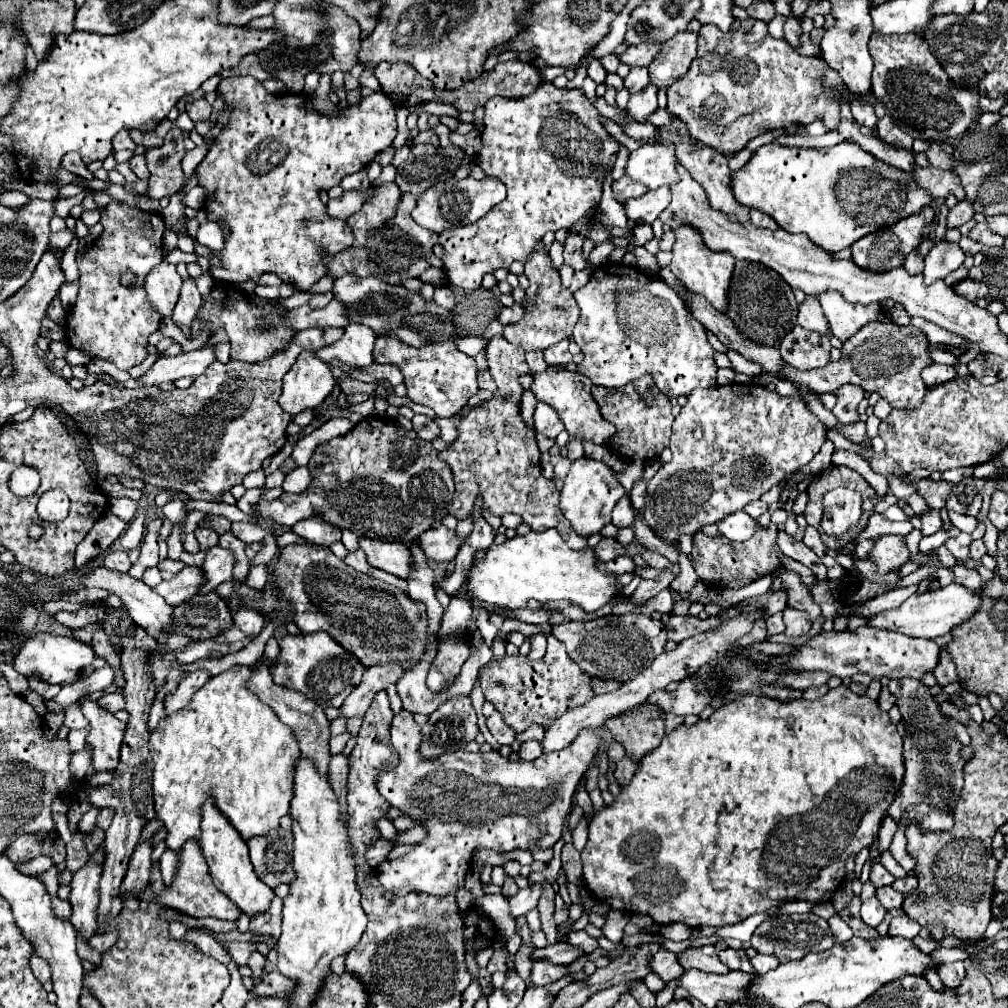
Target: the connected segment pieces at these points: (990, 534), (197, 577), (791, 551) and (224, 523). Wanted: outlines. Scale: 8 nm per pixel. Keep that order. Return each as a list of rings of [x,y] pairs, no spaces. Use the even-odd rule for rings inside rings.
[[[985,517],[983,523],[986,526],[986,534],[984,534],[984,544],[986,544],[986,548],[988,548],[988,554],[990,556],[994,556],[996,554],[996,542],[998,542],[998,536],[1000,536],[1000,532],[994,528],[994,525],[990,522],[988,517]]]
[[[184,568],[180,570],[172,580],[164,580],[154,590],[166,598],[170,606],[178,606],[192,598],[198,592],[198,582],[202,582],[202,570],[200,568]]]
[[[784,530],[778,532],[778,540],[776,540],[776,542],[778,542],[780,550],[782,550],[786,556],[790,556],[790,558],[802,562],[804,566],[808,566],[818,578],[826,578],[826,568],[824,568],[822,560],[820,560],[804,542],[798,542],[794,536],[786,534]]]
[[[206,516],[202,520],[202,526],[208,526],[208,528],[214,528],[218,534],[224,534],[230,530],[230,520],[226,520],[224,516]]]

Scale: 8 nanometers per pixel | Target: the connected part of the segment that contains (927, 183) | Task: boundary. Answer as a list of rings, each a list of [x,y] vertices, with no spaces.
[[[916,166],[910,176],[914,178],[914,182],[928,190],[932,194],[932,198],[944,198],[946,194],[956,194],[958,200],[964,198],[964,190],[958,182],[958,178],[950,172],[950,170],[940,170],[940,168],[920,168]]]

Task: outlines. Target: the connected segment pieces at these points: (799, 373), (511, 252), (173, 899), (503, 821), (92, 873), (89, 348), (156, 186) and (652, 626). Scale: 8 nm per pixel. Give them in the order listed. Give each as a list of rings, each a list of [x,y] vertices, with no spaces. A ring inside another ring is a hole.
[[[870,322],[854,334],[854,338],[846,340],[842,346],[842,358],[838,362],[830,362],[824,368],[798,370],[790,364],[780,368],[782,380],[802,384],[808,390],[818,394],[836,392],[844,384],[858,384],[866,392],[878,392],[892,408],[914,408],[920,406],[924,398],[924,382],[920,378],[920,370],[932,364],[928,352],[928,338],[916,330],[912,336],[912,326],[898,326],[894,322]]]
[[[542,82],[536,92],[532,92],[530,96],[526,98],[502,98],[502,96],[496,96],[492,98],[490,102],[486,102],[484,106],[486,114],[484,114],[484,130],[482,130],[482,148],[478,150],[476,158],[478,158],[478,166],[484,170],[486,176],[494,176],[494,178],[500,178],[506,188],[508,188],[508,196],[506,200],[502,200],[500,204],[496,204],[484,218],[480,218],[478,222],[470,224],[470,226],[460,226],[460,228],[454,228],[454,230],[444,230],[440,232],[440,240],[438,244],[444,248],[444,256],[442,256],[442,262],[444,262],[444,272],[448,276],[448,282],[452,286],[458,286],[462,290],[476,290],[480,288],[480,282],[482,282],[482,276],[488,274],[488,272],[494,272],[498,268],[510,268],[510,264],[514,260],[526,260],[528,254],[534,250],[534,244],[548,232],[548,230],[560,230],[560,228],[572,228],[590,208],[594,208],[598,202],[600,202],[600,196],[602,196],[602,182],[604,182],[604,172],[608,168],[614,166],[616,162],[616,154],[618,154],[618,142],[604,130],[604,126],[600,124],[598,120],[598,112],[596,108],[590,104],[590,100],[582,94],[582,90],[576,90],[576,88],[556,88],[554,84],[550,82]]]
[[[186,840],[178,854],[178,868],[174,874],[174,880],[170,886],[162,890],[162,894],[156,898],[156,904],[174,908],[176,912],[188,914],[192,918],[220,918],[220,920],[238,920],[240,910],[238,906],[226,898],[226,894],[218,892],[218,888],[212,884],[212,878],[208,874],[208,866],[204,862],[204,856],[200,852],[200,846],[196,840]]]
[[[400,710],[395,714],[390,728],[390,741],[399,754],[398,766],[394,770],[382,770],[378,774],[378,792],[390,802],[390,806],[400,808],[406,816],[414,818],[420,826],[426,828],[426,838],[416,844],[412,852],[392,862],[386,860],[378,866],[380,884],[384,886],[384,890],[398,896],[406,896],[410,892],[456,896],[456,892],[464,888],[466,872],[476,848],[492,848],[498,852],[508,852],[514,848],[530,850],[534,848],[534,844],[540,848],[552,848],[562,836],[576,786],[602,748],[598,730],[582,730],[582,734],[564,750],[542,754],[532,762],[512,762],[496,750],[487,753],[458,750],[442,754],[434,760],[422,760],[418,754],[421,739],[421,727],[415,722],[414,716],[408,710]]]
[[[102,854],[94,858],[94,866],[84,866],[82,870],[78,870],[78,874],[74,874],[74,880],[70,884],[72,888],[70,922],[86,944],[98,930],[98,924],[94,922],[94,910],[98,906],[98,866],[100,864],[102,864]]]
[[[112,198],[108,206],[100,210],[100,216],[104,226],[102,236],[94,240],[88,250],[76,254],[80,290],[74,306],[68,312],[66,336],[72,348],[88,352],[96,358],[106,358],[120,370],[128,370],[146,358],[148,336],[156,332],[160,324],[160,316],[150,312],[142,282],[146,274],[164,258],[164,220],[158,214],[144,212],[138,206],[128,206],[116,198]],[[152,222],[156,222],[156,228]],[[124,272],[132,272],[136,276],[132,286],[124,286],[120,282]]]
[[[174,126],[166,134],[164,146],[146,152],[148,170],[150,170],[150,186],[146,194],[150,198],[160,200],[164,196],[172,196],[184,186],[184,172],[180,166],[184,154],[186,154],[184,138],[178,126]]]
[[[624,614],[624,616],[604,616],[588,622],[566,622],[552,628],[552,634],[566,644],[570,658],[588,674],[604,680],[628,682],[640,674],[652,660],[662,654],[666,644],[666,628],[662,620],[654,620],[646,614]]]

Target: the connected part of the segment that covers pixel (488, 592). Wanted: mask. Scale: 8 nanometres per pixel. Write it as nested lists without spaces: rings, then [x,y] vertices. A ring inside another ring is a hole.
[[[550,528],[546,532],[528,532],[526,536],[514,536],[502,544],[492,544],[486,550],[486,558],[470,568],[468,582],[476,598],[502,608],[526,608],[530,598],[536,598],[538,602],[564,598],[584,612],[596,612],[612,602],[616,592],[622,590],[618,574],[600,572],[598,562],[592,548],[572,550],[558,530]]]

